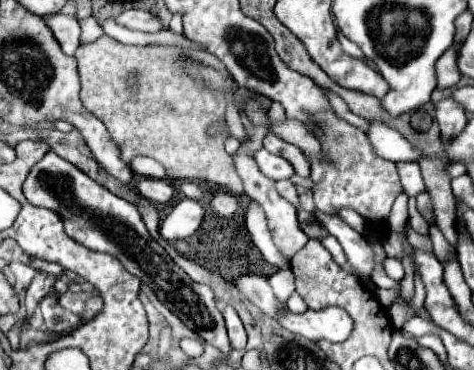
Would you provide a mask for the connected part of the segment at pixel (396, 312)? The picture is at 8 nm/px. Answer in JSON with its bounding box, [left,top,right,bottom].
[389,303,415,329]

